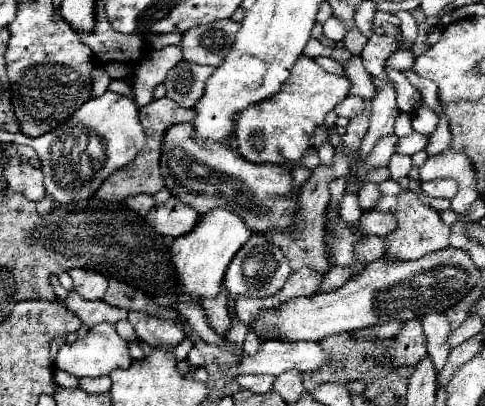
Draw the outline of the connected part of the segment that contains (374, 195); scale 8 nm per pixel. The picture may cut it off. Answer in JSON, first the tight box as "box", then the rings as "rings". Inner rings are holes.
{"box":[358,184,380,212],"rings":[[[366,184],[360,192],[358,192],[358,200],[360,200],[360,210],[368,212],[368,210],[374,210],[378,206],[378,200],[380,200],[380,190],[376,184]]]}

